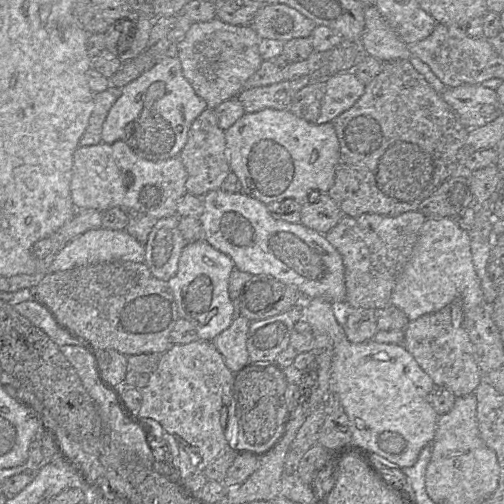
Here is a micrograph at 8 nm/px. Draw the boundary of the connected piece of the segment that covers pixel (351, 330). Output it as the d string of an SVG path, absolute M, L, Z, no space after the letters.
M348 309L344 315L343 330L347 339L352 343L362 343L372 340L377 334L375 309Z

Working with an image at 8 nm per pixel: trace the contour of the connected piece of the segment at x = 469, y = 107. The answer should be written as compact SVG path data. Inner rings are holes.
M482 84L446 87L440 96L467 129L481 127L503 113L496 90Z

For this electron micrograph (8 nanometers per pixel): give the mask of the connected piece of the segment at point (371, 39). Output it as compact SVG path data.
M365 5L364 17L365 26L359 45L365 54L382 63L410 58L409 46L396 35L374 5Z

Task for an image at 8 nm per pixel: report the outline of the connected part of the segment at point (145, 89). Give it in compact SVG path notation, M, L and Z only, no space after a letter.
M175 52L165 55L154 67L122 88L122 94L110 108L102 125L101 140L106 144L125 142L133 152L146 160L163 161L177 157L184 148L193 121L207 108L191 84L183 76L182 66Z

